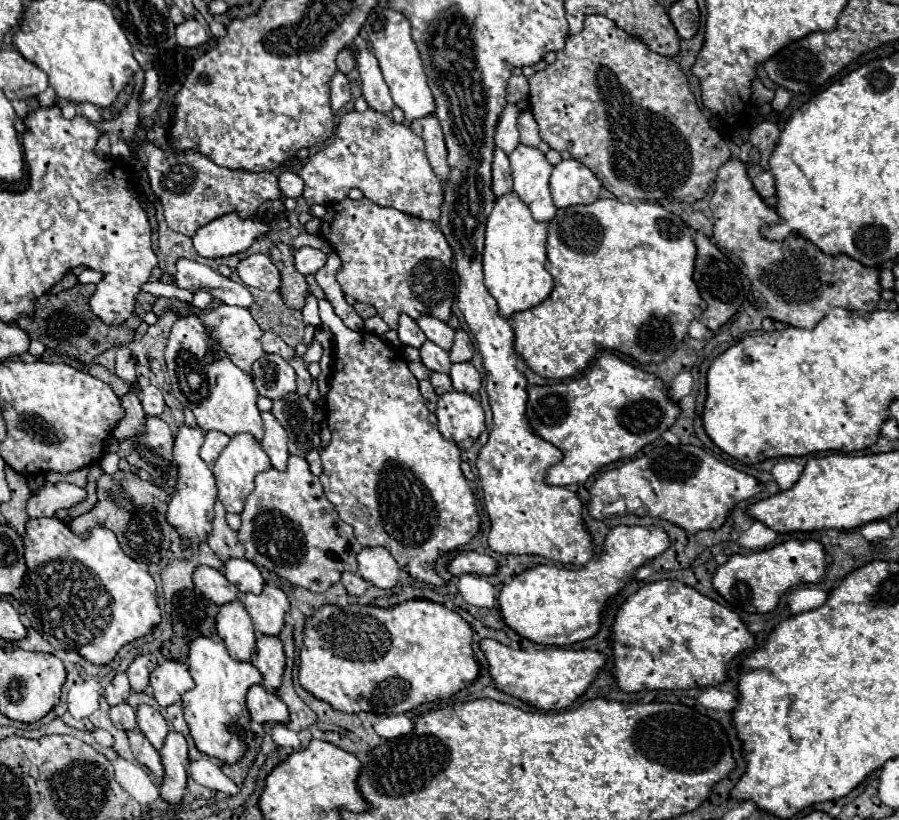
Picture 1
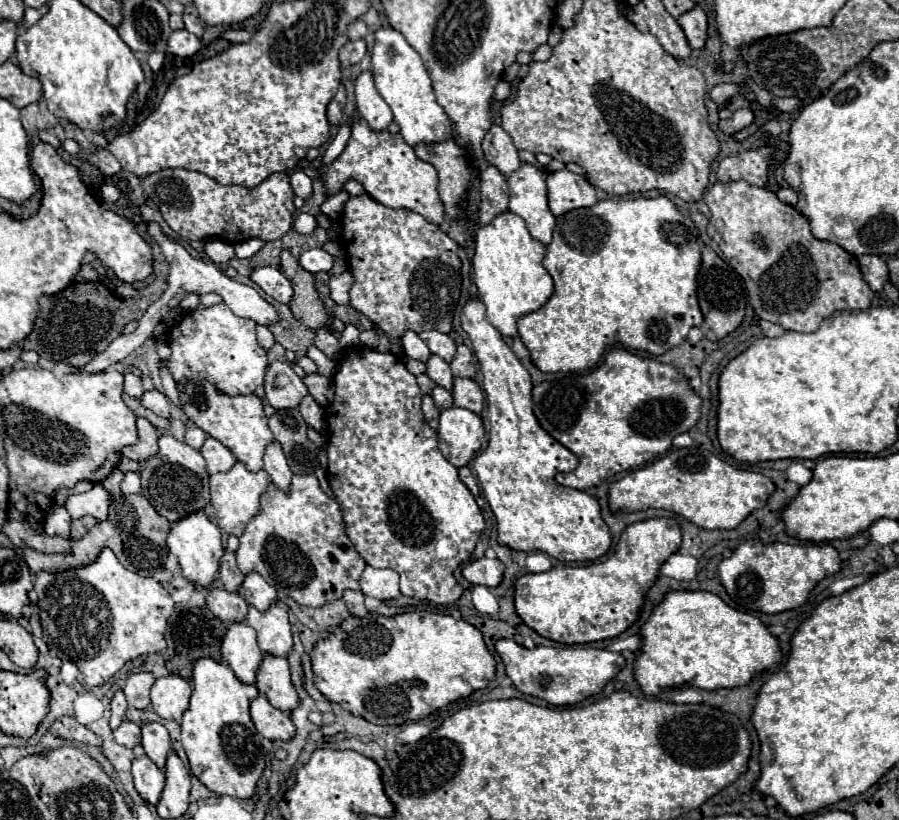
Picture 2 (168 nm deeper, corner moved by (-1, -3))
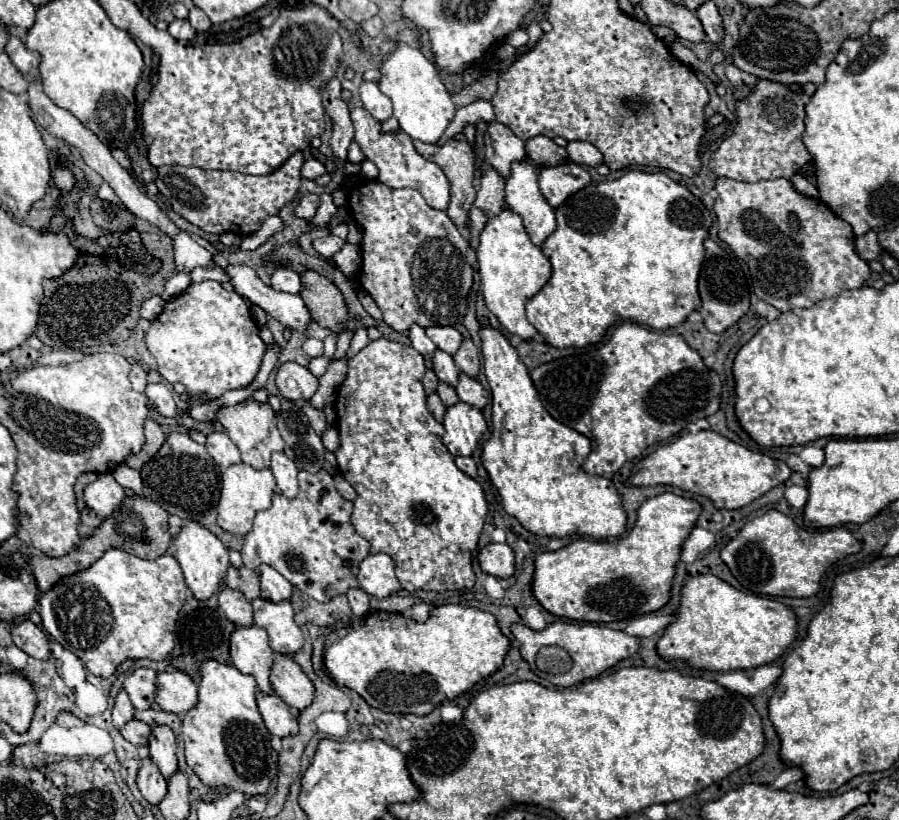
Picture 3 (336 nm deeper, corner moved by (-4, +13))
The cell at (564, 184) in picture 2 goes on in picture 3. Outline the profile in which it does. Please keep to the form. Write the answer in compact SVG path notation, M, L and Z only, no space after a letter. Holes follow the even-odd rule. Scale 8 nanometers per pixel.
M563 162L553 168L543 168L539 174L539 188L547 202L557 208L567 196L591 184L589 172L575 162Z

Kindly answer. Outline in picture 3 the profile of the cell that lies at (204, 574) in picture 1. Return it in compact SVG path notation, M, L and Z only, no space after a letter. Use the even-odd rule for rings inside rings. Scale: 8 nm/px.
M223 588L217 592L219 596L219 608L225 612L225 616L237 624L237 626L247 626L253 624L253 610L251 602L243 596L243 592L233 590L233 588Z

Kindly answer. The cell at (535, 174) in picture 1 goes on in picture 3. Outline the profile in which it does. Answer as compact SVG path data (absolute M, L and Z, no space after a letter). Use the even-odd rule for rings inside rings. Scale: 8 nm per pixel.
M527 160L515 162L511 166L505 186L505 202L523 218L525 230L537 246L541 246L557 228L555 210L539 192L539 172Z

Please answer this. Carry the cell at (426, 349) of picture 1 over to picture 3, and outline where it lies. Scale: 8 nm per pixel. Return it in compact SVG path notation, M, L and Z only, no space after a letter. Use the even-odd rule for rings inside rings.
M435 350L433 354L433 370L439 376L439 380L455 386L457 384L457 376L459 376L459 368L453 362L453 356L447 352L439 352Z

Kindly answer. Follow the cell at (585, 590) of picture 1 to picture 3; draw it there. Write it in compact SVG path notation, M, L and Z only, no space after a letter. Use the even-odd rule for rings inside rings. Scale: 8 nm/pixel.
M673 492L645 500L629 536L611 542L577 540L557 552L535 558L531 590L553 616L577 622L613 622L659 610L669 600L669 588L681 544L693 530L701 506Z

